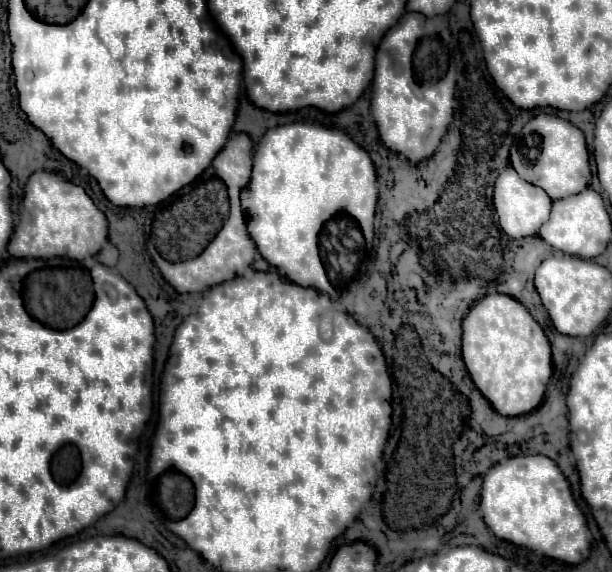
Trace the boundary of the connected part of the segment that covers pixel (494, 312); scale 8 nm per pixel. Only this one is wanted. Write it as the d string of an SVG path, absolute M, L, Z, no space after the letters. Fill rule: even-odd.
M504 294L486 296L470 308L462 322L462 358L476 388L502 416L536 410L552 376L548 338L522 304Z

